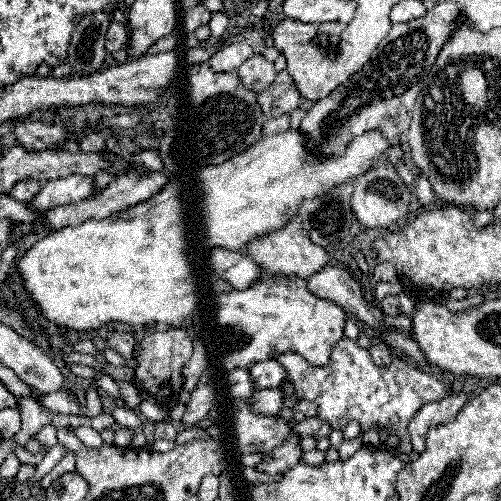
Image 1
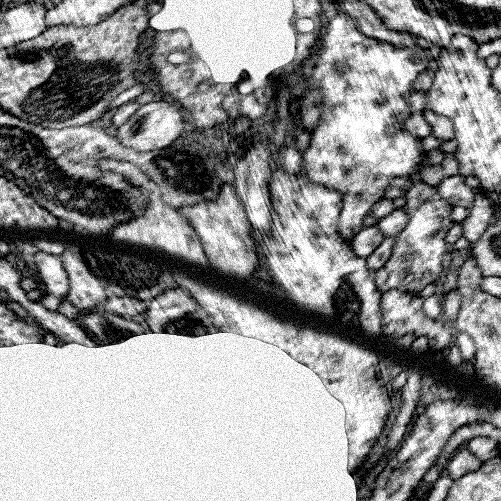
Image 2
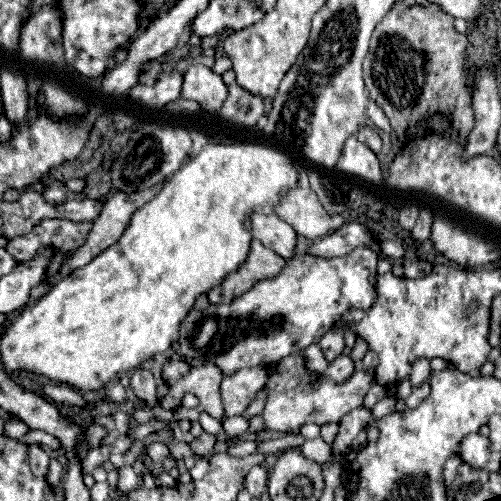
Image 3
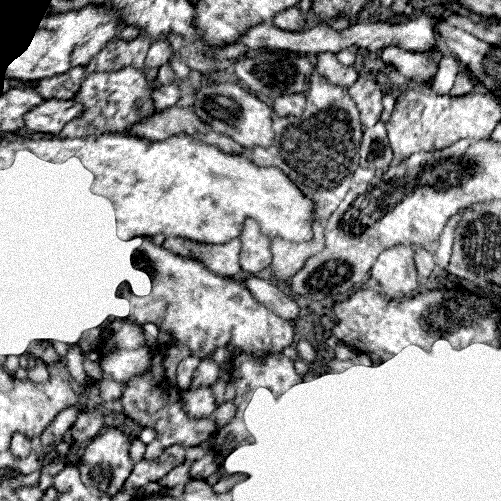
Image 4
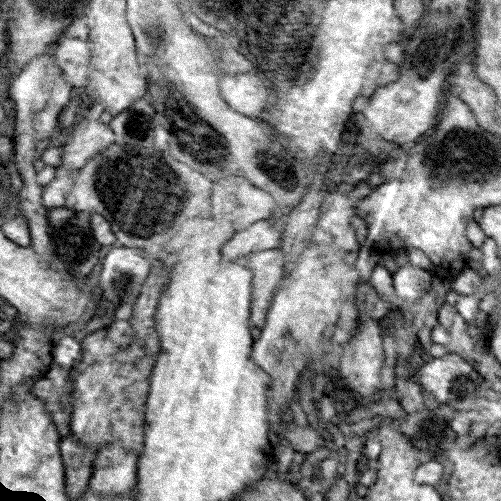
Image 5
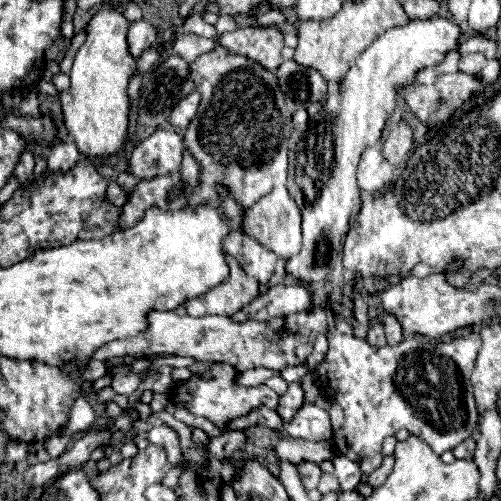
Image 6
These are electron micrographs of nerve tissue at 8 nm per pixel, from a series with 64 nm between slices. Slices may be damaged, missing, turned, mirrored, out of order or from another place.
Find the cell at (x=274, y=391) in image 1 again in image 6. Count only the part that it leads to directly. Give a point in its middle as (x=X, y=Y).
(x=313, y=424)

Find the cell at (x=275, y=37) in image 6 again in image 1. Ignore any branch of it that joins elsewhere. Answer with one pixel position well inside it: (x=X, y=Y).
(x=258, y=75)

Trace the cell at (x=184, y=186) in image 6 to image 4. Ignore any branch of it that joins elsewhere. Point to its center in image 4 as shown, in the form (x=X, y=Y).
(x=177, y=120)

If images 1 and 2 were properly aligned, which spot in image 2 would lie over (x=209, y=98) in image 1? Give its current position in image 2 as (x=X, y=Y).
(x=94, y=273)

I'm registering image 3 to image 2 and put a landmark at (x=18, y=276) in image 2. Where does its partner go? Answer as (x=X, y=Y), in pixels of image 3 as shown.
(x=160, y=54)

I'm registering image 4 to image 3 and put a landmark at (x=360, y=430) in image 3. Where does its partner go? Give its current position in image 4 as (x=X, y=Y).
(x=174, y=472)

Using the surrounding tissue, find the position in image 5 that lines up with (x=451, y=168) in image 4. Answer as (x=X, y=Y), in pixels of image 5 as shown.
(x=150, y=25)

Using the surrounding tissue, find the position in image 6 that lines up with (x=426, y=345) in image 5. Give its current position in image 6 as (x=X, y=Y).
(x=272, y=457)

